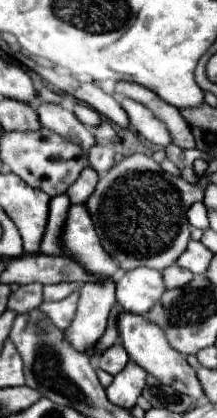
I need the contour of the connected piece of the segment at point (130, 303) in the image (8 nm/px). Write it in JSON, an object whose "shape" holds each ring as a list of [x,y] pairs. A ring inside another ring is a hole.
{"shape":[[[153,268],[127,270],[117,282],[117,302],[131,314],[147,314],[163,292],[161,272]]]}

